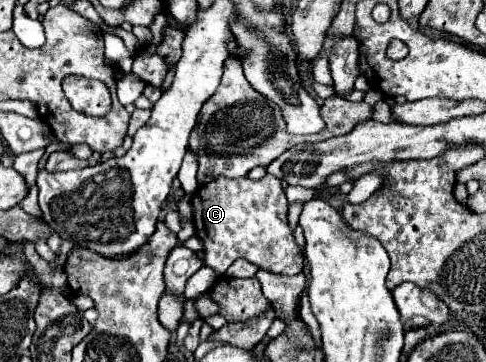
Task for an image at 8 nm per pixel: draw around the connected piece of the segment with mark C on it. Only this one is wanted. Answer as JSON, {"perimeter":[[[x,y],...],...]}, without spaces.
{"perimeter":[[[265,175],[259,181],[251,181],[251,179],[213,179],[213,183],[207,183],[205,187],[199,187],[193,193],[193,225],[195,225],[195,233],[203,239],[205,243],[205,265],[215,267],[217,273],[225,273],[229,269],[229,265],[237,259],[237,257],[247,257],[247,261],[251,261],[253,265],[257,265],[259,269],[265,269],[269,273],[281,273],[281,275],[299,275],[303,271],[303,251],[301,247],[295,243],[293,231],[289,227],[287,221],[287,197],[285,191],[279,183],[277,177],[273,175]]]}

